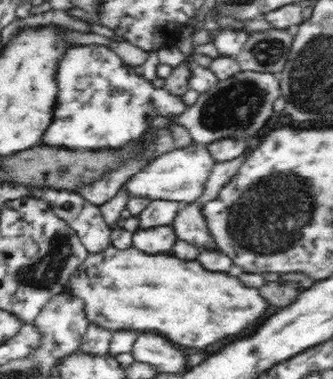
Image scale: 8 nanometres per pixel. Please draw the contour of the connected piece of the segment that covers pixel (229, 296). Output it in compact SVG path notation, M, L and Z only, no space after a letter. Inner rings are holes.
M110 247L106 251L87 256L69 281L71 292L84 298L86 314L92 323L112 331L157 332L170 342L186 349L208 349L210 345L238 337L242 331L261 325L270 302L260 293L260 288L244 285L240 277L226 271L208 271L196 259L180 259L173 254L148 254L140 249L120 250Z

